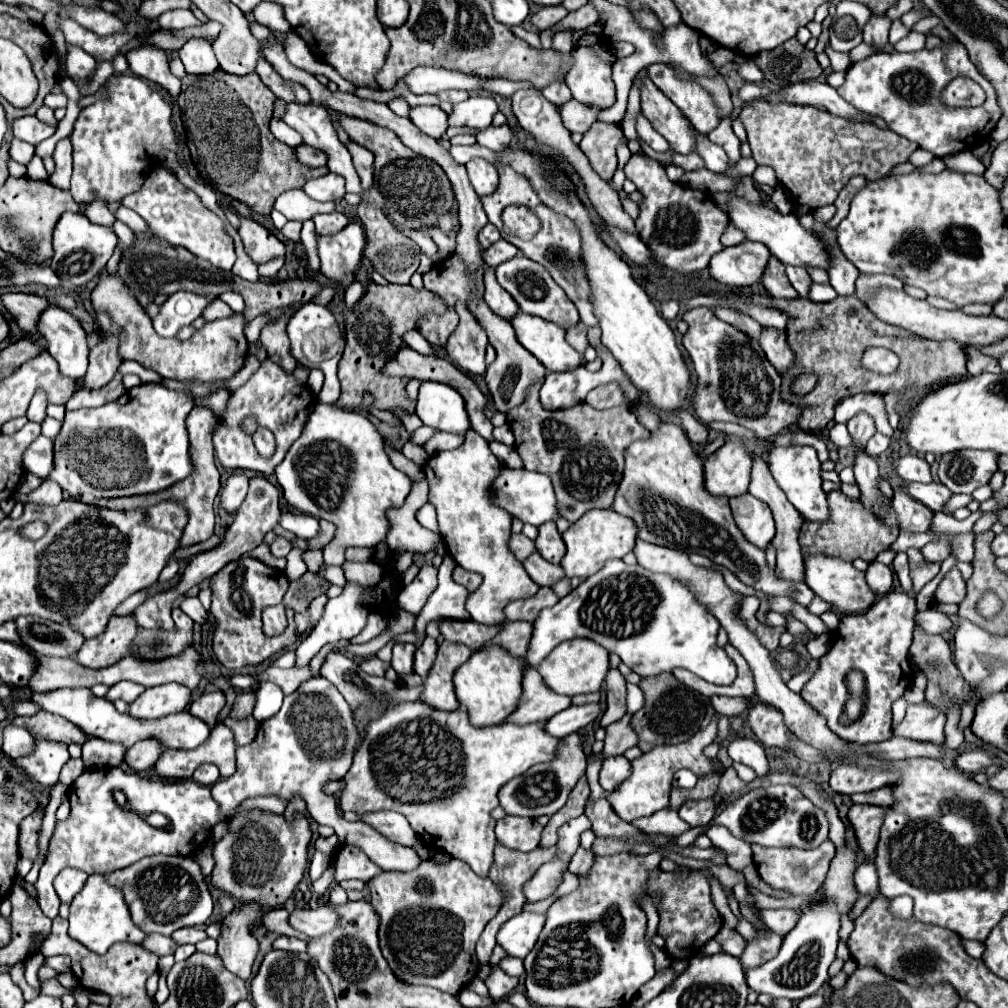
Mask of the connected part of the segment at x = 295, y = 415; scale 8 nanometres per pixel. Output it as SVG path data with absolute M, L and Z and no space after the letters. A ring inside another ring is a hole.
M266 358L260 364L260 368L248 378L248 382L230 394L226 410L219 418L218 429L212 435L216 458L224 468L244 468L244 470L262 472L266 476L272 474L274 468L284 460L292 442L302 434L314 406L316 406L316 396L308 390L308 386L300 384L294 378L294 374L284 372L284 368L280 368L270 358ZM246 418L254 418L258 426L268 428L276 436L276 454L270 460L262 458L256 452L252 444L252 436L244 432L242 422Z

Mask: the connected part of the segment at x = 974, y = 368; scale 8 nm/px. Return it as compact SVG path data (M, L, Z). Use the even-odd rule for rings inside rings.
M966 346L966 352L968 352L968 372L972 376L980 376L984 372L994 372L994 374L1002 372L1002 368L1000 368L996 358L984 356L982 352L976 352L974 346Z

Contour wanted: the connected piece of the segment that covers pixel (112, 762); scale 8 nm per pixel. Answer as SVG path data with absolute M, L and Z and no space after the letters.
M88 738L82 746L82 760L86 768L112 768L122 764L124 754L128 748L116 742L100 740L100 738Z

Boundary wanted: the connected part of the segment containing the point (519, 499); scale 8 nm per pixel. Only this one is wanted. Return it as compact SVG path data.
M502 468L500 476L492 484L492 498L494 498L494 504L496 506L508 510L514 518L520 518L522 522L528 522L532 526L540 526L544 522L558 520L560 518L552 482L548 480L548 476L544 476L540 472L528 472L524 468L522 470Z

